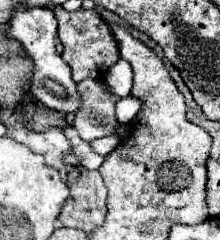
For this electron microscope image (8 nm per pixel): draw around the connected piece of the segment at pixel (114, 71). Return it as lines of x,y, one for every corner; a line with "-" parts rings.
120,59
116,65
112,65
106,71
104,83
110,87
110,91
116,97
130,95
130,89
132,89
132,67
124,59

